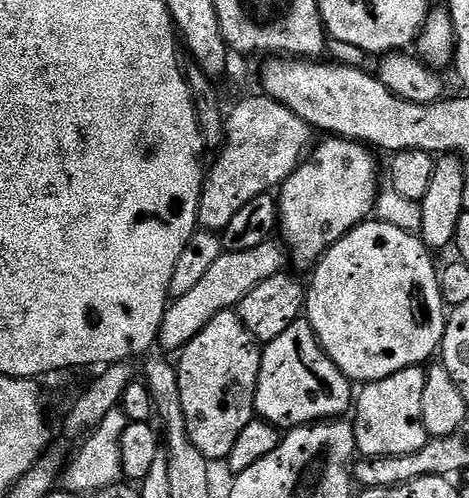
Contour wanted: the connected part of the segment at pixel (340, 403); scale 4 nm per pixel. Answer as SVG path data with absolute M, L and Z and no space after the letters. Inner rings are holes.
M307 320L290 324L278 340L263 347L256 389L256 414L263 421L277 428L310 426L313 422L343 419L353 406L353 383L330 360Z

